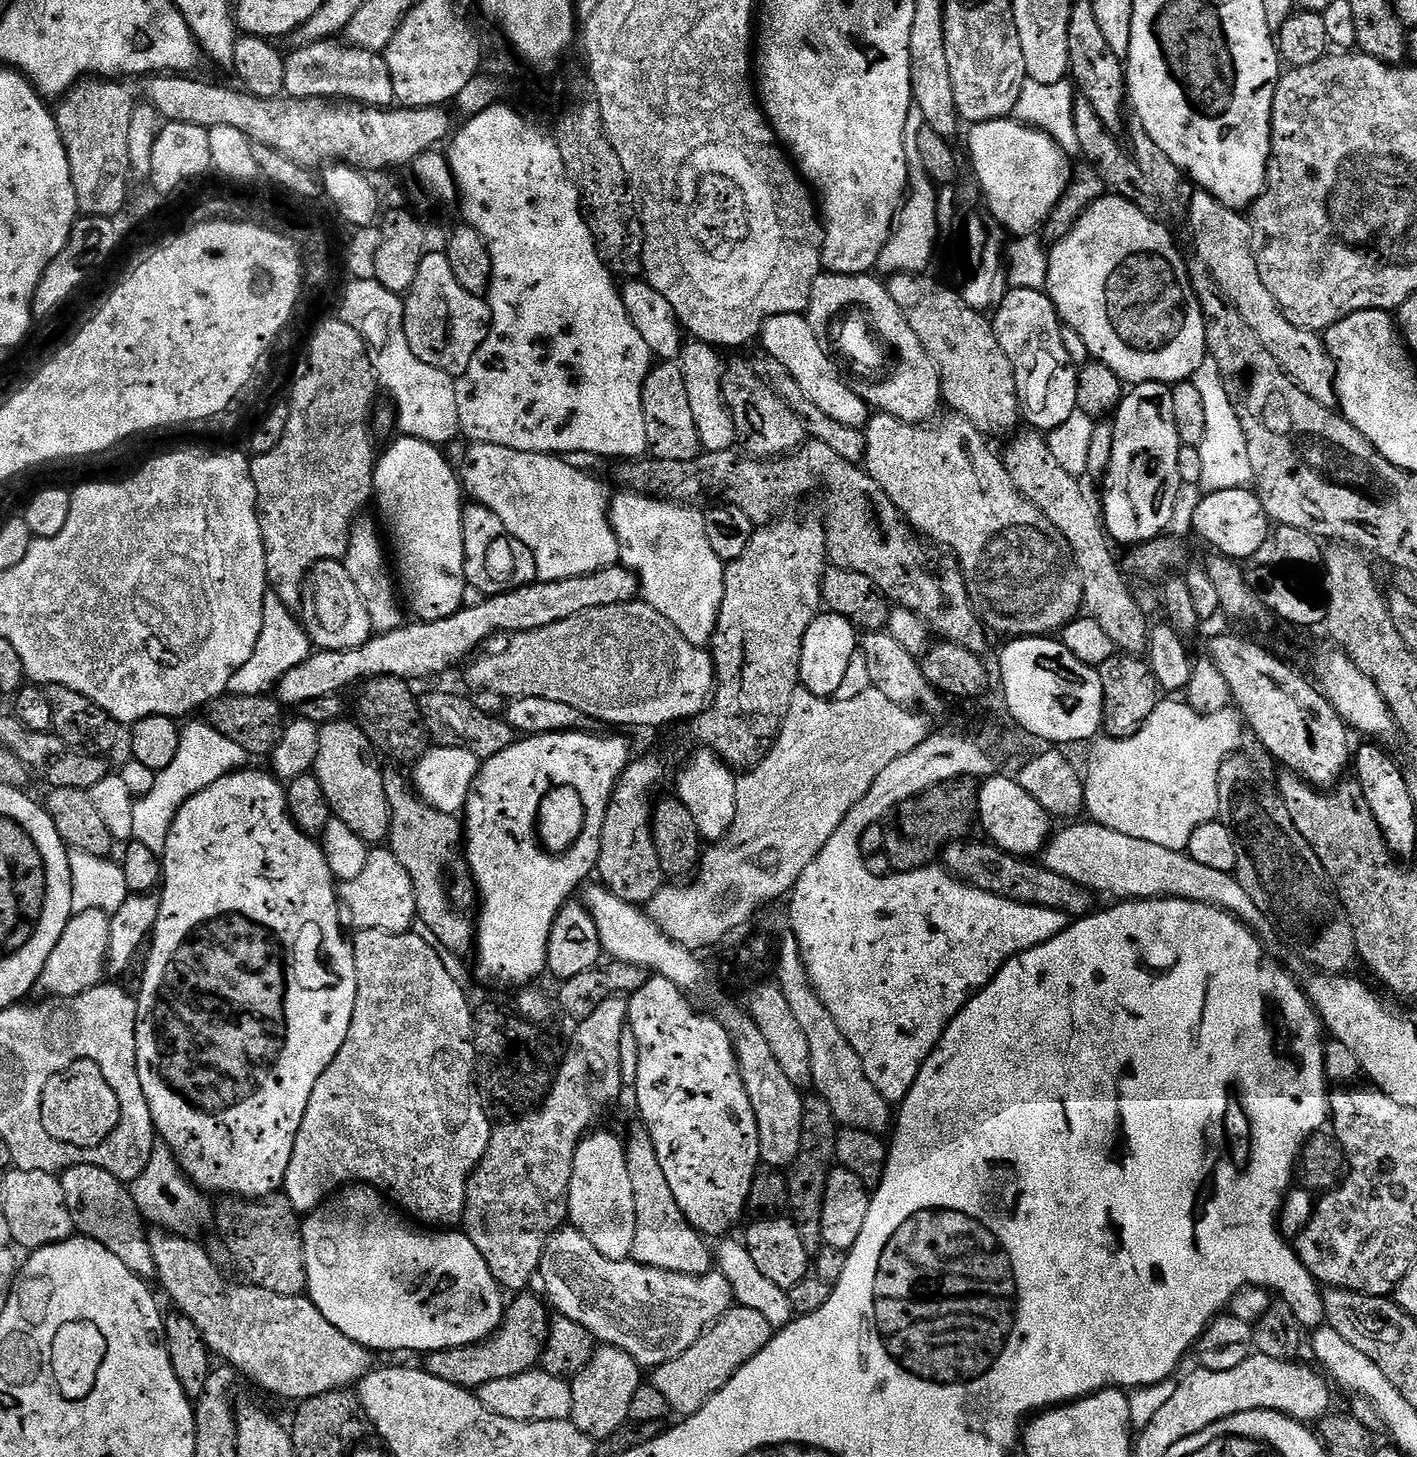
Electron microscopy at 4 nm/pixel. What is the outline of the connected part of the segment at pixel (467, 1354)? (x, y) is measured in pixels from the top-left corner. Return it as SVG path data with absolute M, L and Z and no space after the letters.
M520 1294L507 1305L504 1319L492 1335L477 1344L443 1348L427 1353L426 1371L442 1382L454 1382L469 1390L479 1390L486 1382L498 1382L498 1378L514 1378L523 1372L533 1371L541 1363L544 1342L548 1338L550 1308L543 1299L529 1294Z

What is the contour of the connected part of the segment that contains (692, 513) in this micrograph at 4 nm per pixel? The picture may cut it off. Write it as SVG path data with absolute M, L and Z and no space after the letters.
M627 490L617 491L617 496L613 495L610 500L610 519L612 521L612 529L618 538L618 546L620 547L620 564L636 573L638 581L638 592L642 597L643 603L648 604L654 610L658 610L658 614L662 614L662 618L666 618L666 622L670 622L682 634L682 638L686 638L686 642L691 644L699 644L701 646L711 645L712 635L716 632L716 623L722 606L722 598L724 597L724 570L725 561L718 558L718 554L714 554L714 549L710 547L710 542L706 538L706 522L704 521L704 512L699 507L690 504L674 504L670 500L657 500L654 496L646 496L642 492L630 492Z

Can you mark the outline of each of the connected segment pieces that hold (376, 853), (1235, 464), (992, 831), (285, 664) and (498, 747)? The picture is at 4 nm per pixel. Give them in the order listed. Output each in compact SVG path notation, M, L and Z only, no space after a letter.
M376 846L366 858L366 866L358 878L343 881L338 896L346 909L346 916L352 919L353 929L382 930L383 932L410 932L418 919L414 882L406 874L406 866L394 858L387 846Z
M1209 356L1205 357L1202 365L1198 366L1198 370L1193 374L1191 382L1196 385L1205 404L1206 435L1199 447L1202 456L1202 478L1199 484L1201 491L1207 494L1249 485L1253 481L1253 467L1250 465L1250 454L1246 448L1245 431L1242 430L1237 411L1230 402L1225 383L1222 382L1218 362Z
M991 775L979 785L979 827L984 827L985 834L983 833L983 835L1002 851L1008 852L1012 856L1035 857L1035 852L1036 855L1041 853L1044 845L1053 835L1053 821L1048 812L1042 810L1042 806L1038 806L1038 802L1034 802L1034 798L1030 798L1030 794L1026 794L1026 790L1022 790L1019 779L1012 777L1011 780L1010 777L1002 775Z
M271 590L264 594L264 609L262 610L262 634L258 634L258 646L254 650L254 654L250 654L246 666L242 666L242 670L238 670L238 674L234 674L234 678L230 678L228 683L228 692L232 694L268 694L275 689L279 680L285 676L294 666L298 666L302 662L306 662L306 658L311 656L314 651L314 645L308 639L308 634L304 630L303 623L297 618L297 615L282 602L282 598L278 598L278 594L274 594Z
M428 692L419 697L420 713L424 729L428 731L431 743L442 748L469 748L480 761L488 760L494 754L502 754L514 743L514 729L507 719L491 716L475 708L464 696L452 692Z

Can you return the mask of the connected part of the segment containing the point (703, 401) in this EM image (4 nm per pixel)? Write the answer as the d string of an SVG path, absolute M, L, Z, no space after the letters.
M698 339L685 343L684 351L678 357L682 378L686 378L686 394L690 398L690 407L694 413L694 426L698 426L700 447L704 452L730 452L737 447L736 427L728 405L722 394L722 378L726 360L711 344L704 344Z

